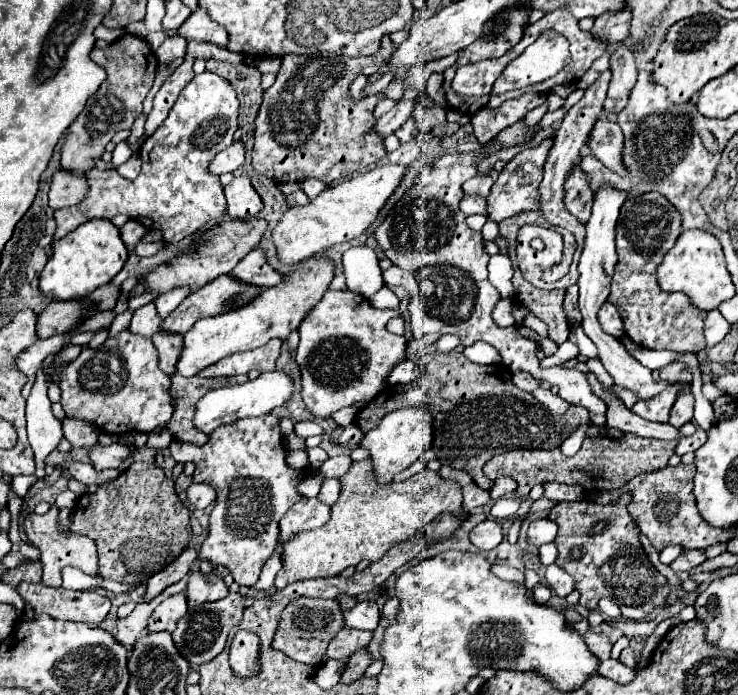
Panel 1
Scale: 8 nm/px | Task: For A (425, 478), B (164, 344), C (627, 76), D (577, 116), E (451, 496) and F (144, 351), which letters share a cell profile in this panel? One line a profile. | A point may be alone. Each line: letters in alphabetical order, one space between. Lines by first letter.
A E
B
C
D
F

